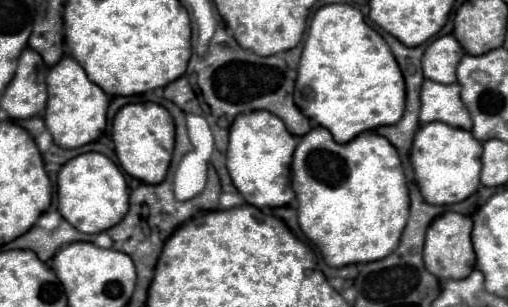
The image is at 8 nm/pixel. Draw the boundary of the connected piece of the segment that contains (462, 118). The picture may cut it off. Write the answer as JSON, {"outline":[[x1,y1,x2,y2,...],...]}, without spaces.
{"outline":[[424,80,422,84,422,122,444,122,454,128,472,128,470,112,466,104,462,104,458,84,438,84,432,80]]}

